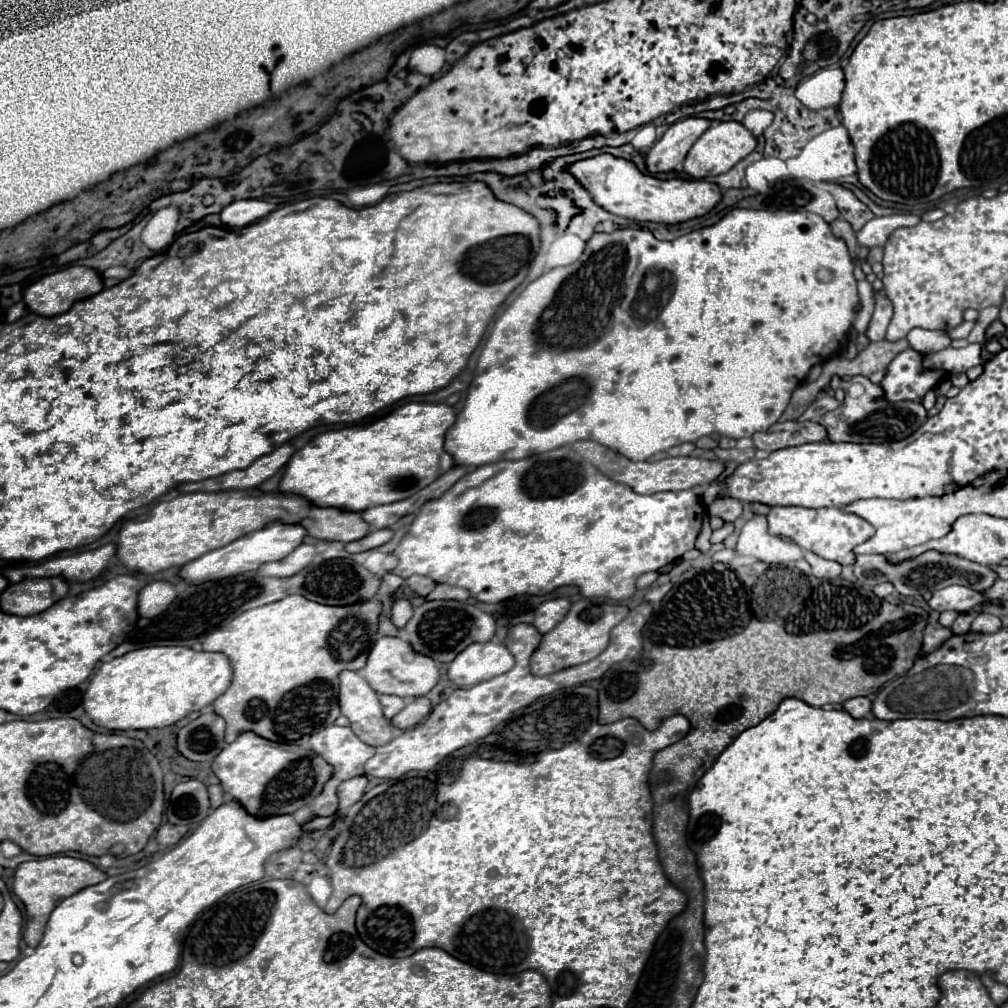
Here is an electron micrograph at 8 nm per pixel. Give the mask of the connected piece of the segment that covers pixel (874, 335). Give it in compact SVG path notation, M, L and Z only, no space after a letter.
M879 294L877 304L875 304L875 312L873 312L873 318L871 318L871 324L867 330L867 336L871 342L885 338L885 330L887 330L891 318L893 318L893 304L887 296Z

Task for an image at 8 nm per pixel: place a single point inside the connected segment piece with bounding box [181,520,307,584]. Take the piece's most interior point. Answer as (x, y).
(275, 540)

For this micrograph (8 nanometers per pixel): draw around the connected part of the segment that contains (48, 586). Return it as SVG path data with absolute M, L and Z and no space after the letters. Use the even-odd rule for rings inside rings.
M53 576L53 580L49 580L49 578L29 578L29 580L23 580L23 582L11 584L1 594L1 610L15 614L15 616L33 616L33 614L47 610L57 600L61 600L67 594L67 590L69 590L69 582L61 576Z

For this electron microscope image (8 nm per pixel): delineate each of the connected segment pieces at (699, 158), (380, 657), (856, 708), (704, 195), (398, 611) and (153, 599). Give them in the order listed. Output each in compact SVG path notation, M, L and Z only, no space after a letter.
M735 120L717 122L711 128L707 128L705 134L693 144L693 148L689 150L689 154L683 162L683 170L691 178L717 176L717 174L723 174L723 172L731 170L741 158L751 154L755 150L755 146L757 146L757 138L741 122L735 122Z
M383 636L375 642L367 666L363 668L363 676L377 694L395 694L407 698L425 696L439 682L439 668L433 658L415 652L407 640L397 636Z
M857 696L857 698L847 700L847 702L843 704L843 708L845 708L851 716L855 716L855 718L865 718L865 716L869 716L869 712L871 712L871 700L869 700L867 696Z
M597 154L593 158L569 164L567 172L571 172L571 176L591 194L595 204L599 204L603 210L635 222L685 222L707 214L721 200L721 190L713 182L685 178L661 180L639 172L639 168L631 160L617 158L611 154Z
M397 598L393 600L393 608L391 608L391 620L397 628L403 628L407 624L407 620L411 618L413 614L413 606L409 600L405 598Z
M153 580L139 590L139 616L155 618L175 600L177 590L167 580Z

